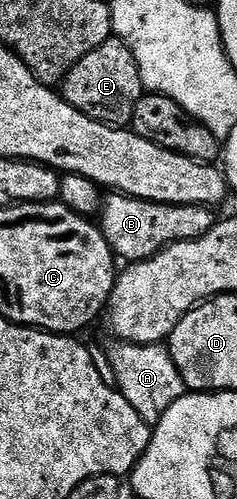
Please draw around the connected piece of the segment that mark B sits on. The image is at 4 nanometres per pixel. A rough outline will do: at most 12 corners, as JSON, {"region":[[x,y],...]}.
{"region":[[111,192],[101,229],[130,264],[208,234],[205,206]]}

